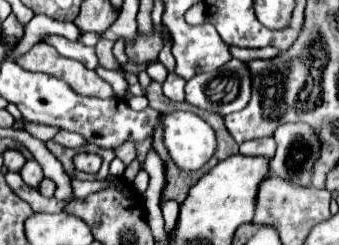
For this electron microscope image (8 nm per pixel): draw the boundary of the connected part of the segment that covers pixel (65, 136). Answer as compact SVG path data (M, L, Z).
M60 130L56 136L54 136L54 142L66 146L66 148L82 148L86 144L84 136L76 134L76 132L66 132L66 130Z

